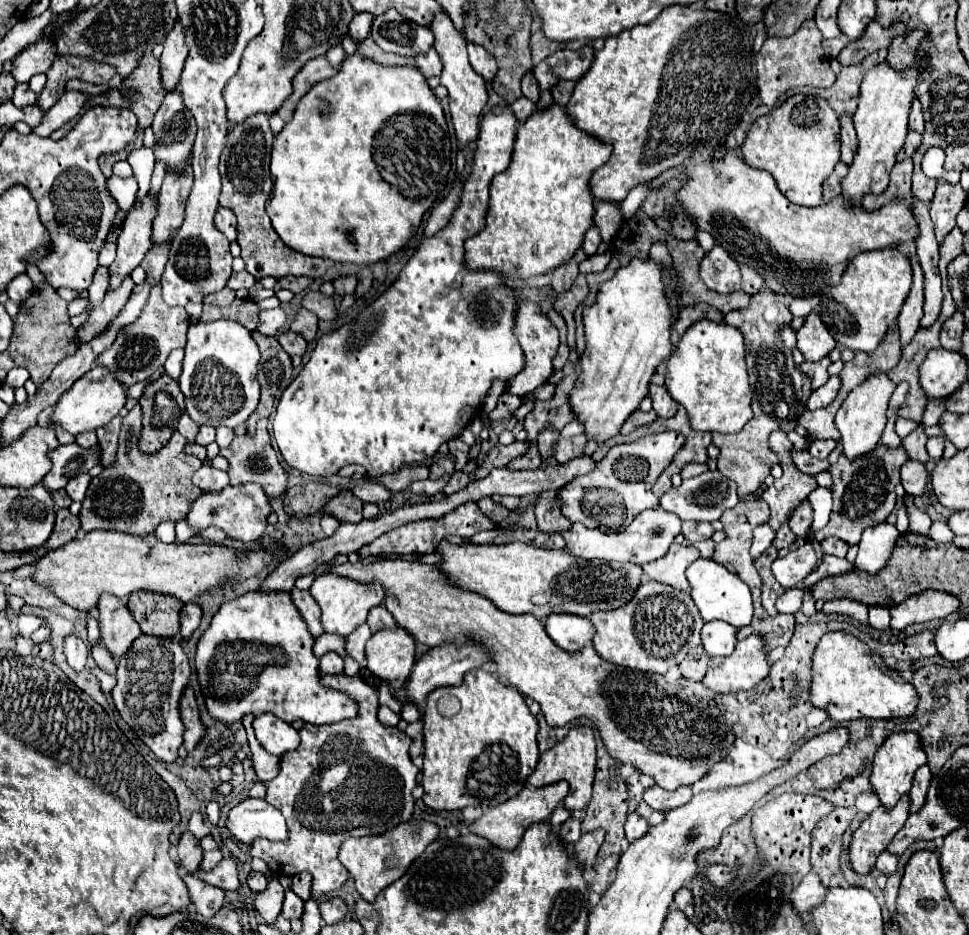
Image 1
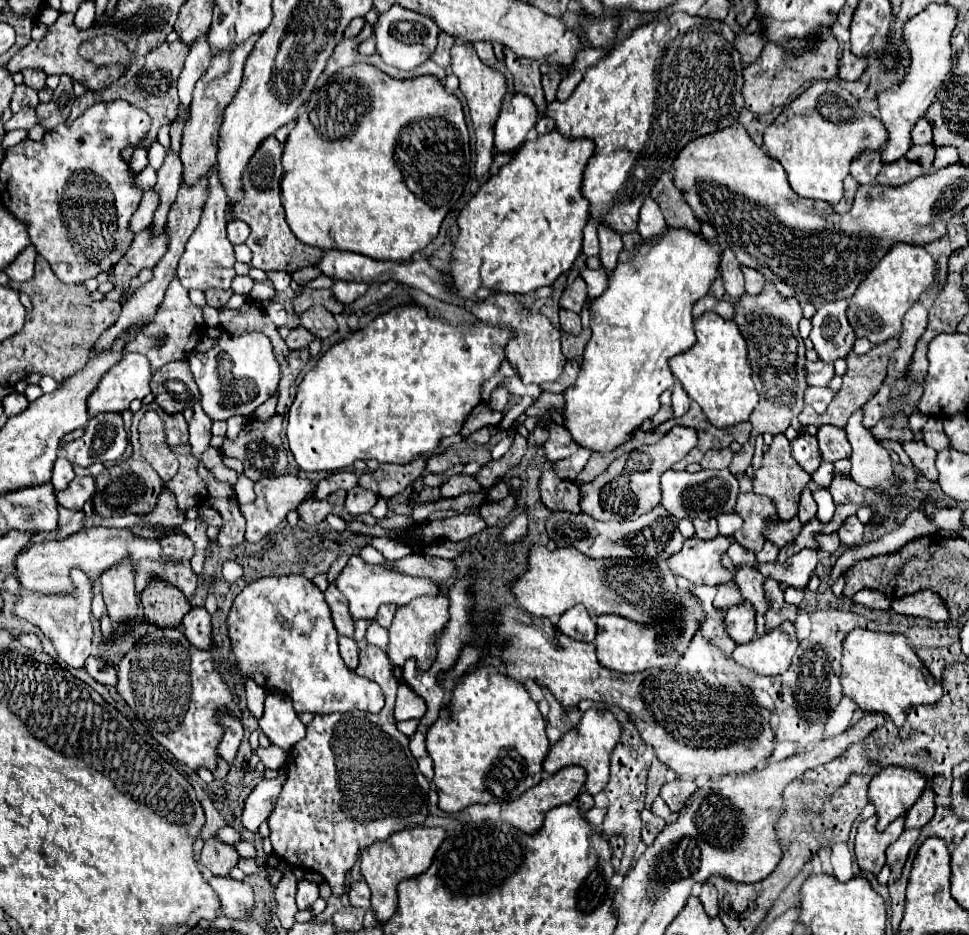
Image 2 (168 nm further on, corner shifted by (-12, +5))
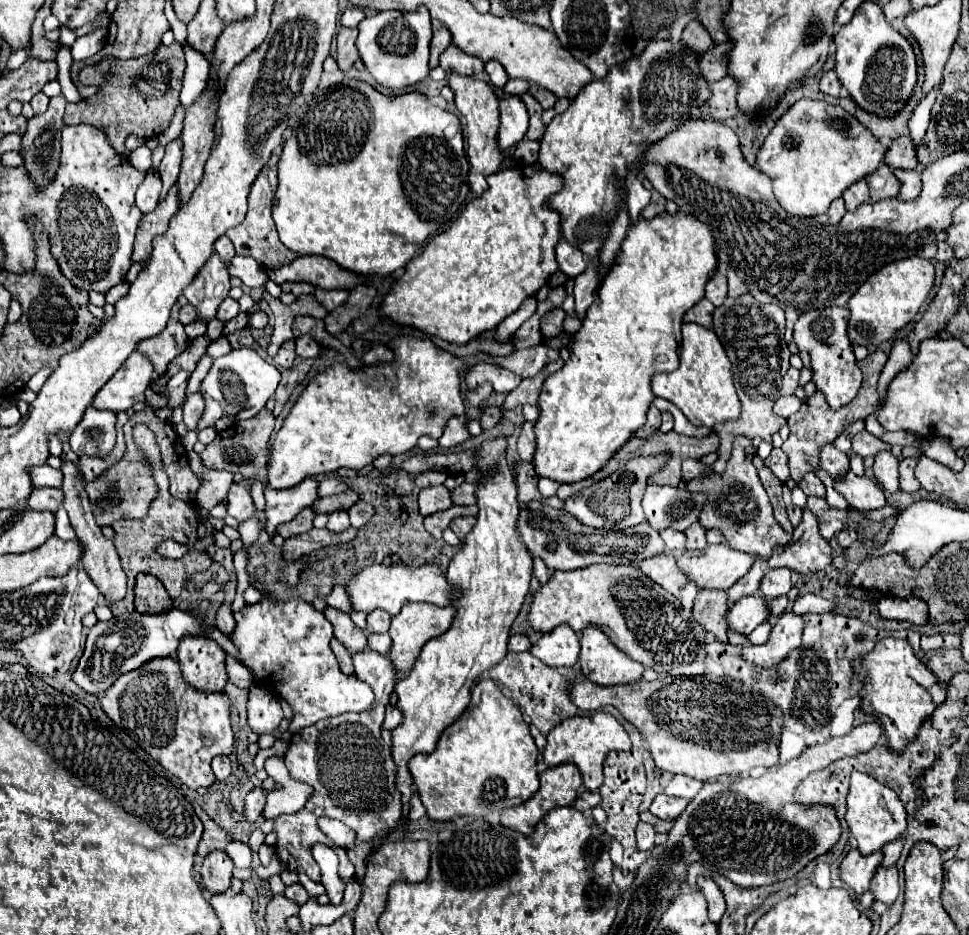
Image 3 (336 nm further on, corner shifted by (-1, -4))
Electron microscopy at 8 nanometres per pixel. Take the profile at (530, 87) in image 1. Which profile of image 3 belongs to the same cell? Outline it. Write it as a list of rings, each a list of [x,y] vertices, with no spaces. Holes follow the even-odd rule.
[[[530,85],[530,91],[528,91],[544,109],[550,109],[554,107],[554,101],[556,101],[556,95],[552,95],[548,89],[544,87],[538,87],[538,85]]]

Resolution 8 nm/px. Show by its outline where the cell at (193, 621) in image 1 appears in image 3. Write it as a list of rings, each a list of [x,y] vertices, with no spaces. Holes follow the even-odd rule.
[[[184,637],[180,641],[178,663],[190,685],[202,691],[222,691],[228,679],[222,647],[208,637]]]

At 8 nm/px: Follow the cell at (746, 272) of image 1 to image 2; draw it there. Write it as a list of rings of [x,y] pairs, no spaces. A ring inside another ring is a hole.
[[[741,266],[743,274],[745,274],[745,292],[747,294],[759,294],[765,286],[765,278],[761,272],[753,270],[753,268],[747,268],[747,266]]]

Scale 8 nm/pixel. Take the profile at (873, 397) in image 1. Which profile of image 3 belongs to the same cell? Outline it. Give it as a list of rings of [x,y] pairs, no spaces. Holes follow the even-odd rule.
[[[848,471],[840,481],[834,481],[834,489],[846,497],[852,509],[868,511],[868,509],[880,509],[886,505],[886,495],[880,485],[876,485],[874,479],[868,479],[866,475],[858,477],[856,473]]]

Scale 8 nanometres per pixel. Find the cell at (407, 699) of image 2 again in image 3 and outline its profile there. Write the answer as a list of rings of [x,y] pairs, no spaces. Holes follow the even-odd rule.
[[[388,705],[386,709],[386,719],[383,721],[383,729],[396,729],[404,719],[404,713],[400,711],[398,705]]]

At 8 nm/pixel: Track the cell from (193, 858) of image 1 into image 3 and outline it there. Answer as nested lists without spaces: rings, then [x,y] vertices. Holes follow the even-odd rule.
[[[220,851],[220,853],[210,853],[208,857],[204,857],[200,875],[202,875],[202,883],[210,893],[222,893],[230,887],[230,879],[232,879],[232,869],[234,863],[232,859]]]

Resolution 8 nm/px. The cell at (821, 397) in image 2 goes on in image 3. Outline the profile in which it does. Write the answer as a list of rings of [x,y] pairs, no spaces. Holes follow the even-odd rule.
[[[786,395],[774,403],[774,413],[788,419],[792,413],[796,413],[796,409],[800,409],[800,405],[802,405],[802,401],[796,395]]]

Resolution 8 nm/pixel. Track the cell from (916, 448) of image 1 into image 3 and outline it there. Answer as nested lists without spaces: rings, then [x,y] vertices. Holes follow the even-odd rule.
[[[902,459],[900,463],[900,489],[906,493],[916,493],[920,489],[920,483],[916,481],[914,475],[916,459]]]

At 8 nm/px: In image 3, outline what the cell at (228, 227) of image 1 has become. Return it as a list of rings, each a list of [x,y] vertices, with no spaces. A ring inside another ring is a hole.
[[[222,235],[216,243],[214,243],[214,249],[216,249],[216,253],[220,255],[220,259],[224,261],[224,263],[228,263],[236,253],[234,253],[234,245],[232,245],[232,241],[230,241],[230,237],[228,235]]]

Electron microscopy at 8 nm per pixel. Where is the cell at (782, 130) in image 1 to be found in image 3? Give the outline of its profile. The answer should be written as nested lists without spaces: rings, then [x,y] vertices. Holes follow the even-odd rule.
[[[800,99],[776,121],[758,151],[756,167],[772,179],[774,195],[790,215],[816,217],[854,181],[874,173],[884,153],[886,147],[840,105]]]

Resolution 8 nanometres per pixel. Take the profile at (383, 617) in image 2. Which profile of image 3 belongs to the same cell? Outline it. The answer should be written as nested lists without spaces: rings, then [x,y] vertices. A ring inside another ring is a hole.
[[[386,611],[368,613],[368,633],[386,633],[390,627],[390,615]]]

